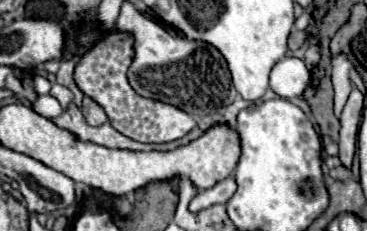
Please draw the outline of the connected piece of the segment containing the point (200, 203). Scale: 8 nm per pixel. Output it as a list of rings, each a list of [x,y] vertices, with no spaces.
[[[226,178],[226,180],[218,182],[216,186],[198,192],[198,194],[190,200],[190,206],[188,206],[188,208],[190,208],[192,212],[200,212],[200,210],[204,210],[204,208],[208,208],[208,206],[214,206],[214,204],[226,204],[226,202],[230,200],[230,196],[234,194],[234,190],[236,190],[234,178]]]

